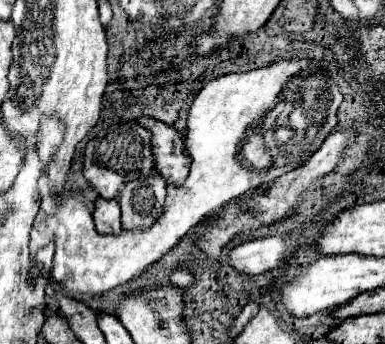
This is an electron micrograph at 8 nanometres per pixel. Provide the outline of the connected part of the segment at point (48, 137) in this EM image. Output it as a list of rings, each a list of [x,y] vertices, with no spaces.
[[[52,115],[40,117],[40,129],[36,133],[36,137],[38,137],[36,149],[38,149],[42,163],[48,163],[50,159],[54,159],[58,147],[62,145],[64,131],[66,131],[64,123],[58,117],[52,117]]]

